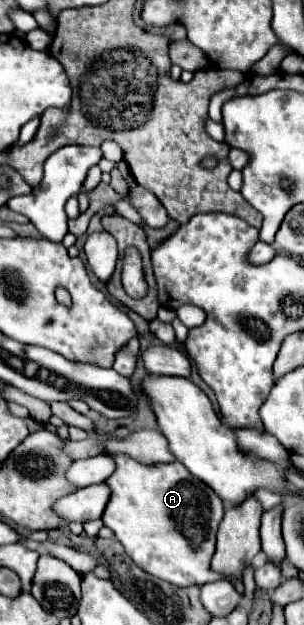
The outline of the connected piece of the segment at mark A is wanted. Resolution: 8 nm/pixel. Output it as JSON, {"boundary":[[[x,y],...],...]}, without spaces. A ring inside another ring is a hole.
{"boundary":[[[114,454],[114,460],[116,472],[106,480],[112,496],[102,520],[126,548],[126,554],[142,570],[174,586],[202,586],[222,580],[222,574],[210,570],[214,536],[224,516],[224,502],[218,494],[198,482],[178,460],[154,466],[144,466],[126,454]]]}

